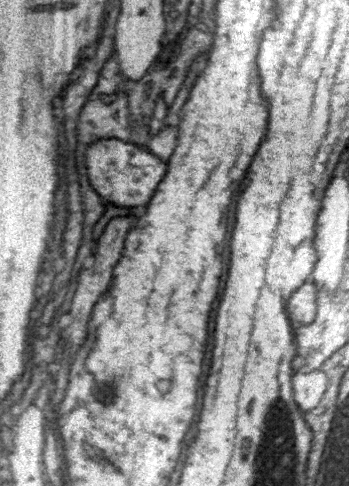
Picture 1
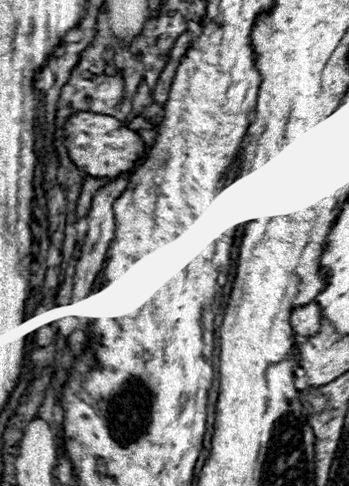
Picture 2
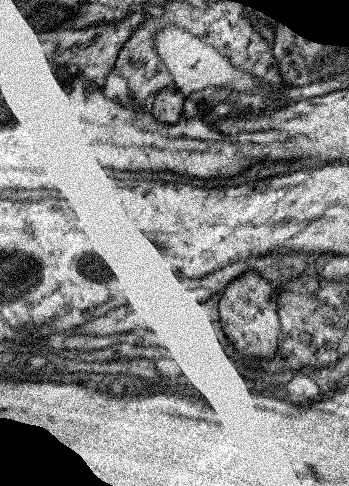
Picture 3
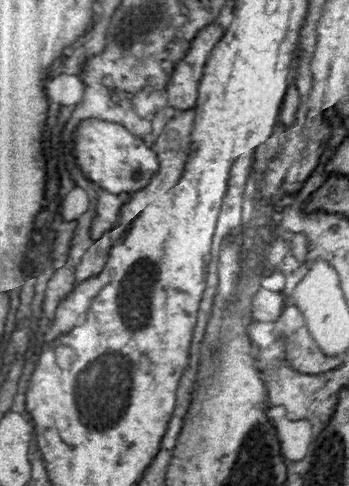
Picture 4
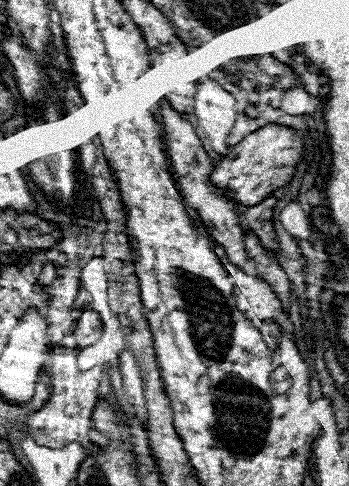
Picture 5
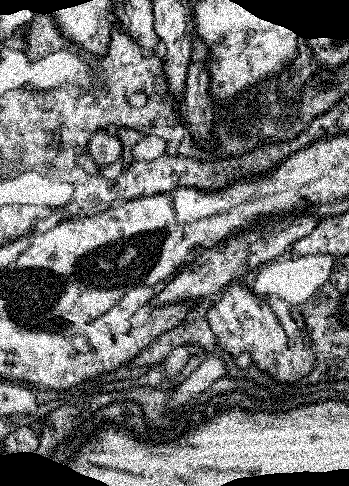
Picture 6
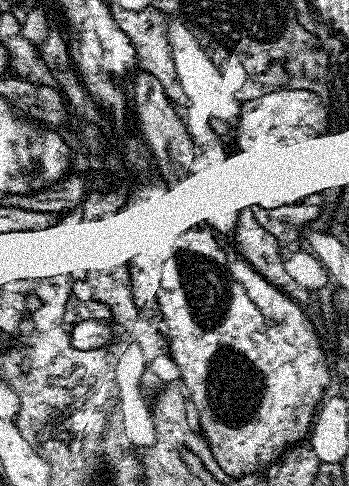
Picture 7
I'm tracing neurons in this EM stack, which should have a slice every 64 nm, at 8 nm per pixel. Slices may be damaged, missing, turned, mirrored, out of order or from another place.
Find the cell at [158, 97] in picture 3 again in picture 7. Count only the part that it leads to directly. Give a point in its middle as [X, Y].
[87, 335]

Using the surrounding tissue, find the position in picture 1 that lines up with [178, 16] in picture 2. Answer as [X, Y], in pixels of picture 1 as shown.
[188, 34]

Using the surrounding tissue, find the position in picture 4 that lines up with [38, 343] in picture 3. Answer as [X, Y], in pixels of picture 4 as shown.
[44, 342]

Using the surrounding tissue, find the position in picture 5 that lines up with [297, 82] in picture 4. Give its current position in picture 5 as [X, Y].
[68, 92]

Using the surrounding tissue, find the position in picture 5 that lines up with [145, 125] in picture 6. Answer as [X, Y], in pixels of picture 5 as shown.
[72, 288]

